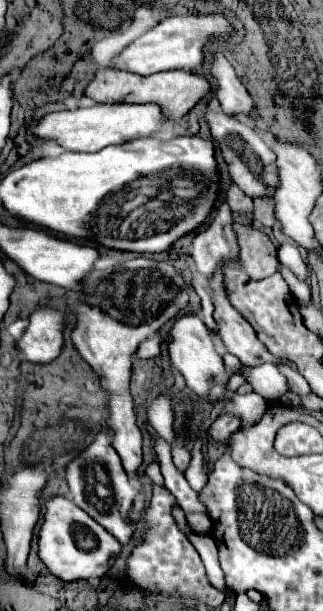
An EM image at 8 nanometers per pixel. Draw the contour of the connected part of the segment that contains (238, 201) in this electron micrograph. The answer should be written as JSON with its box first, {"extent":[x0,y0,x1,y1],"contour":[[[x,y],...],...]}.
{"extent":[227,186,253,218],"contour":[[[237,186],[229,188],[229,192],[227,192],[227,204],[231,206],[233,212],[247,214],[249,218],[253,218],[253,200],[249,196],[245,196]]]}

